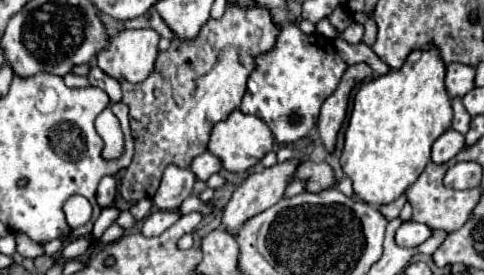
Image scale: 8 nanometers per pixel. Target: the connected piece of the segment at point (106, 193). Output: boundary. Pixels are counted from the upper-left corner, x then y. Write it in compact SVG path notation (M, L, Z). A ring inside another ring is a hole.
M104 176L98 184L98 194L96 194L98 204L102 208L106 208L114 202L114 196L116 196L116 180L112 176Z

